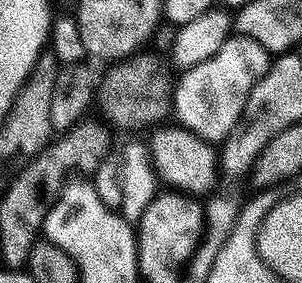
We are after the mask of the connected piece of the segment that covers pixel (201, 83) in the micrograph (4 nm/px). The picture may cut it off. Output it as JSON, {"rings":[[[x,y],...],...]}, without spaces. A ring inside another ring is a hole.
{"rings":[[[242,36],[228,38],[225,44],[221,44],[221,52],[217,52],[217,56],[209,56],[209,60],[178,75],[173,107],[178,125],[185,130],[192,130],[206,142],[226,142],[239,123],[239,117],[243,115],[251,89],[257,80],[261,80],[272,61],[272,55],[261,44],[257,44],[257,40]]]}

